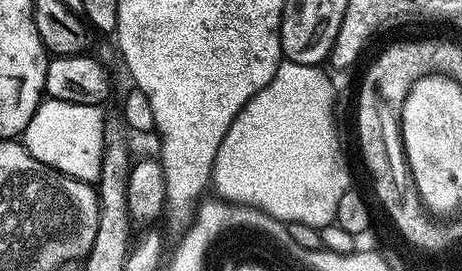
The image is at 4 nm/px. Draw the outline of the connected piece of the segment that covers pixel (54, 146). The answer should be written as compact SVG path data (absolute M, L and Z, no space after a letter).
M46 98L38 105L23 133L23 142L29 148L31 157L73 179L97 181L102 162L99 151L107 151L105 115L101 110L98 105L79 105Z

